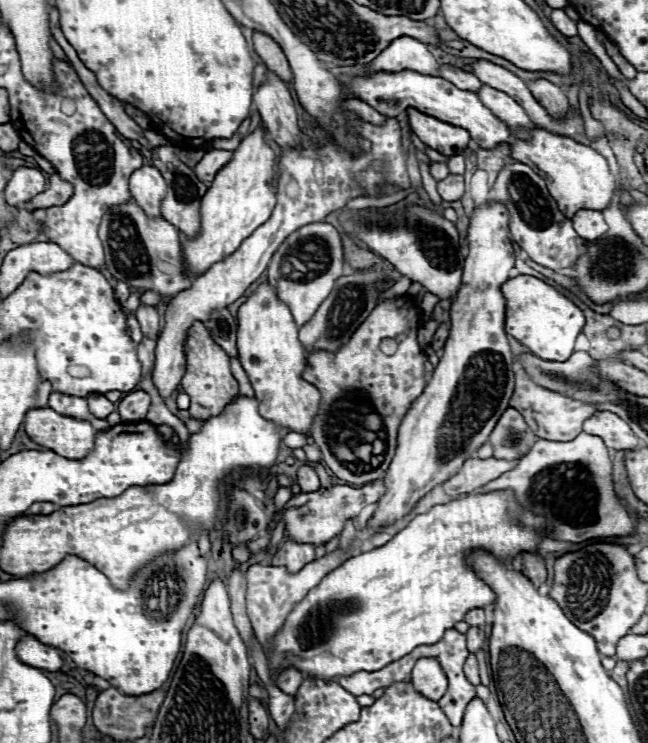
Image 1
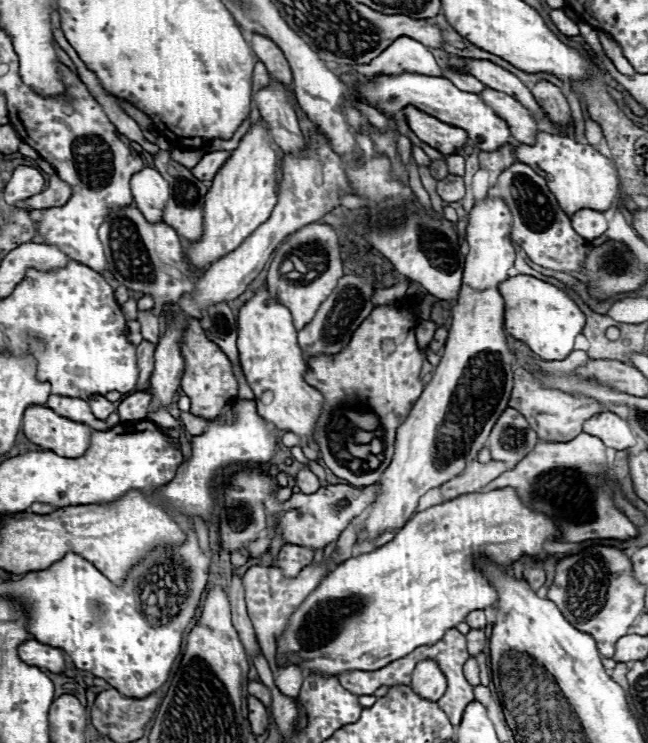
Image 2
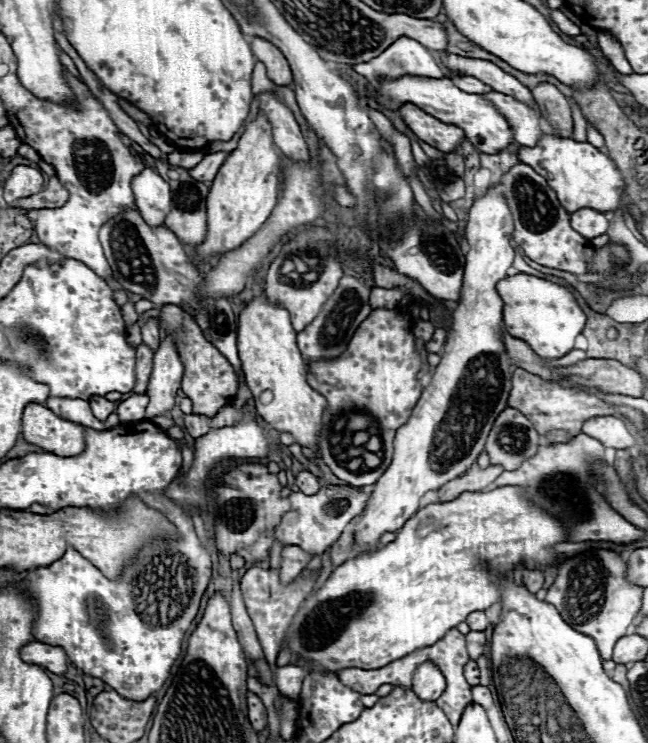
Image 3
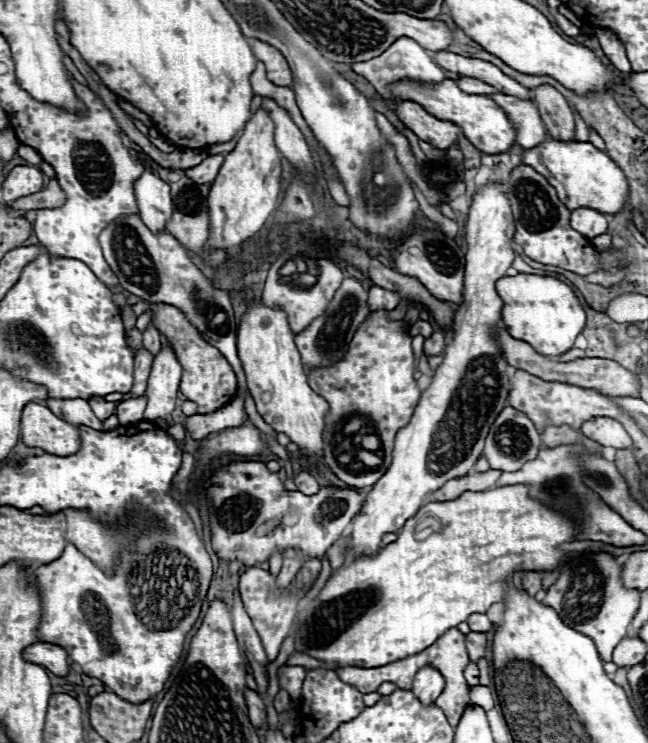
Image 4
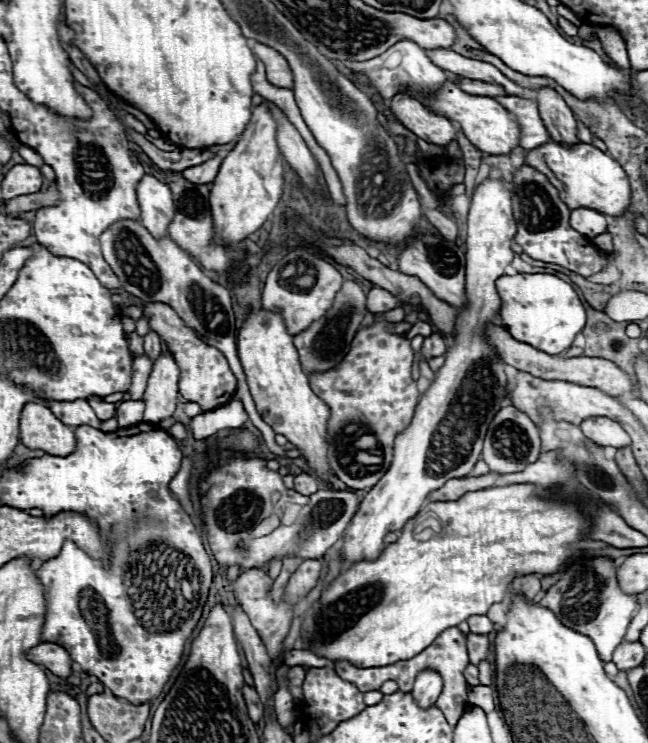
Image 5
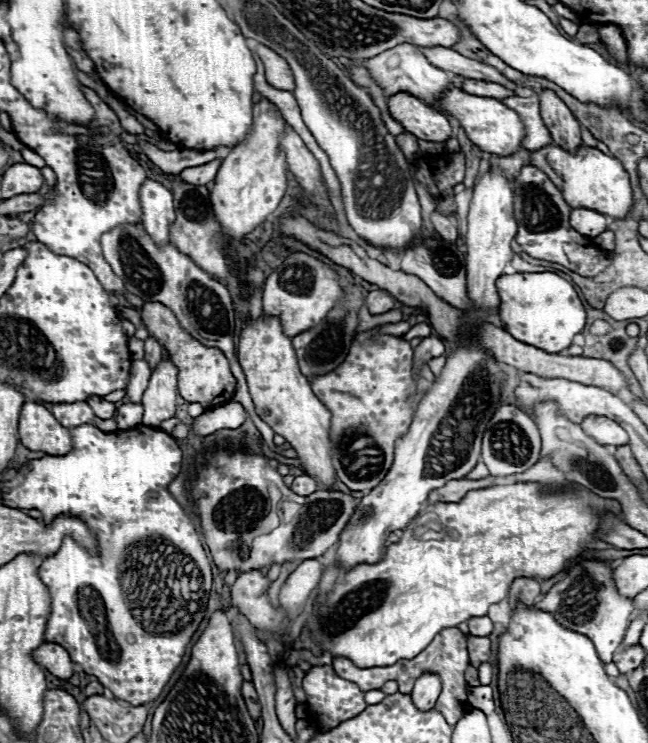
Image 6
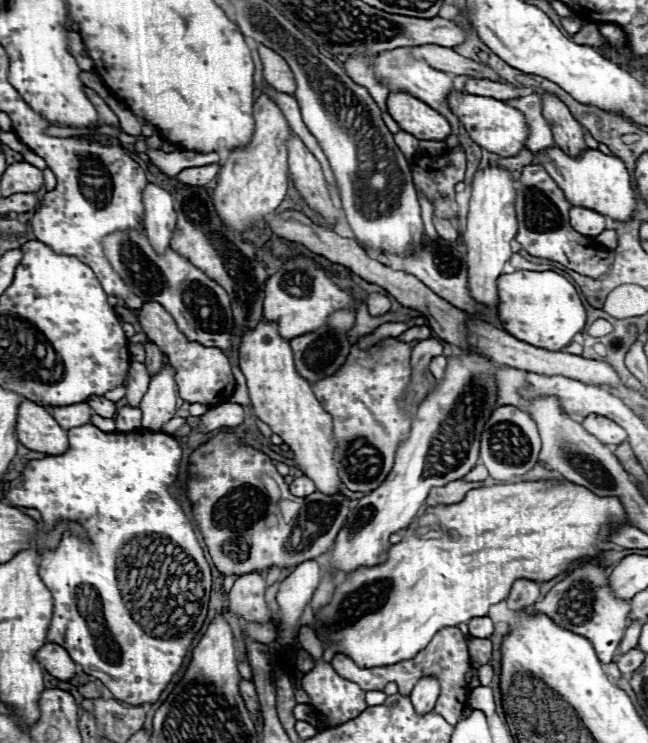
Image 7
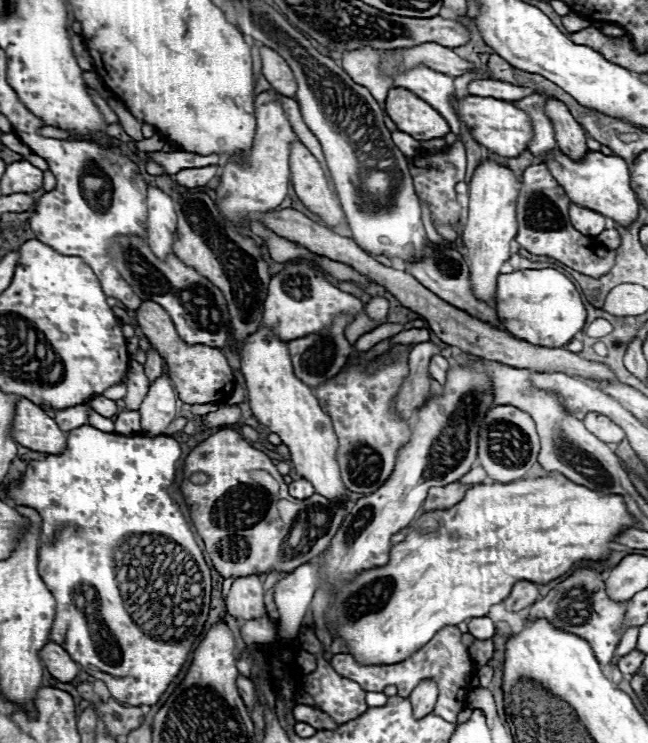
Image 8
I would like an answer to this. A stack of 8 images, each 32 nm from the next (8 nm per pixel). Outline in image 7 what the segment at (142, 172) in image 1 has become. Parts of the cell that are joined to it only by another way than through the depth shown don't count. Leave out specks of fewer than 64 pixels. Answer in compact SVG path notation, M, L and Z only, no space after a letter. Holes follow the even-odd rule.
M148 182L142 192L144 202L144 230L150 238L150 244L164 252L170 246L170 236L176 224L176 212L172 206L172 196L168 190L164 190L158 184Z

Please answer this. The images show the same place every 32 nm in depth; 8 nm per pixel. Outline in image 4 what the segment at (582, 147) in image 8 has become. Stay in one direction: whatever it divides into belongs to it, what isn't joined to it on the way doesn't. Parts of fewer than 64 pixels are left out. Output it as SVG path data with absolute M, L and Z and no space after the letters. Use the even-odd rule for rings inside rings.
M548 84L534 88L534 102L538 104L540 116L556 140L574 140L574 116L566 98Z

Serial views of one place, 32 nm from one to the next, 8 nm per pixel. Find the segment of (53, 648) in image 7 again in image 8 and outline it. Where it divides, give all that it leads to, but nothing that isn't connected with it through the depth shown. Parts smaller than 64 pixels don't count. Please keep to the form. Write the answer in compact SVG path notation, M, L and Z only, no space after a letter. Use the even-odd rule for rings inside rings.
M48 642L42 652L40 652L40 660L42 664L46 666L46 670L60 682L72 682L78 674L78 666L76 662L68 656L68 652L54 644L54 642Z

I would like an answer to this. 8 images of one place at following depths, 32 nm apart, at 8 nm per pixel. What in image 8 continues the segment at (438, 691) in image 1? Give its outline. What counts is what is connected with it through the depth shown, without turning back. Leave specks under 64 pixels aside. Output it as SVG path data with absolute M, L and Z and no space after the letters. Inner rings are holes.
M422 680L410 694L410 702L412 702L412 710L416 718L422 718L426 714L430 714L434 710L438 698L438 686L434 684L434 680Z

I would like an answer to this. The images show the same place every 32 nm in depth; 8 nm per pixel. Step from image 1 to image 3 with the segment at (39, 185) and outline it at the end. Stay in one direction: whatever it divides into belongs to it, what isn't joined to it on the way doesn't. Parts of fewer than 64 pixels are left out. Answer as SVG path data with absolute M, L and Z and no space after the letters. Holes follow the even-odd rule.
M16 166L4 184L4 200L8 204L12 204L20 198L38 194L42 190L42 186L44 186L44 178L38 168Z

